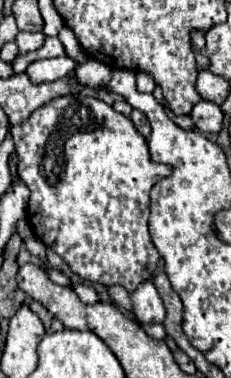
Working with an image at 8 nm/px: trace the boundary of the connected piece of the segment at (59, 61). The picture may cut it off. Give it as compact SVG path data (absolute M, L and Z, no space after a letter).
M54 57L54 59L42 59L34 61L28 65L26 75L30 77L32 83L42 83L42 81L56 81L68 73L72 73L76 63L70 57Z

